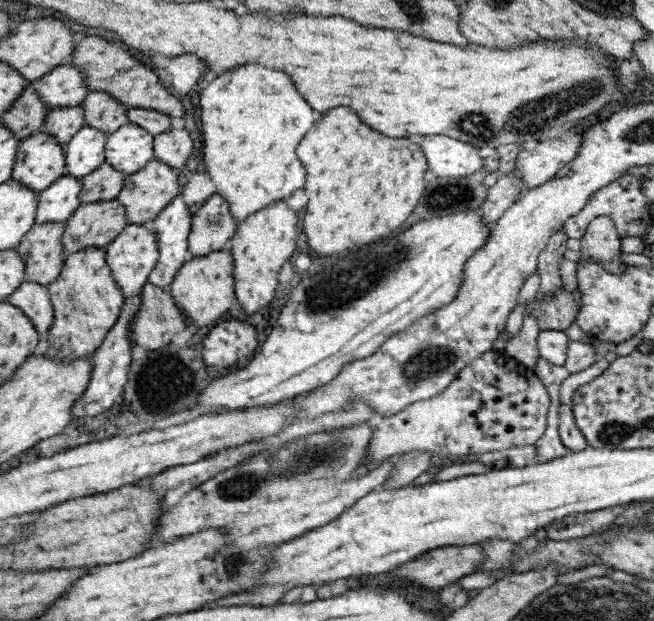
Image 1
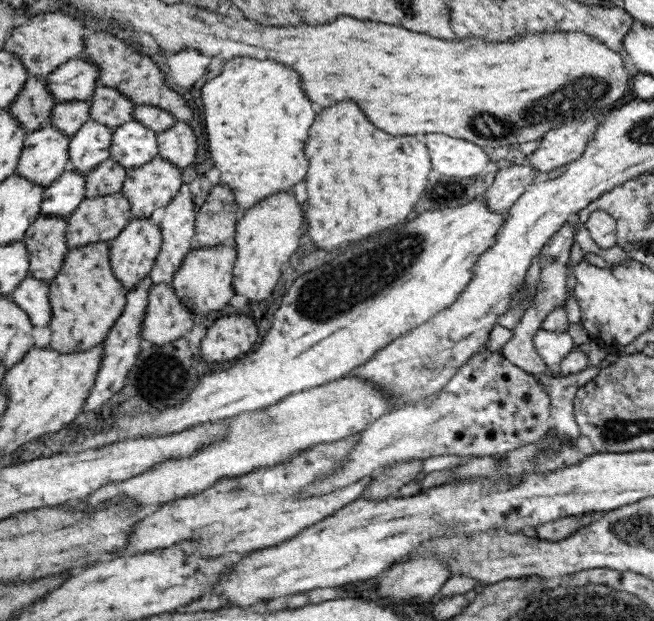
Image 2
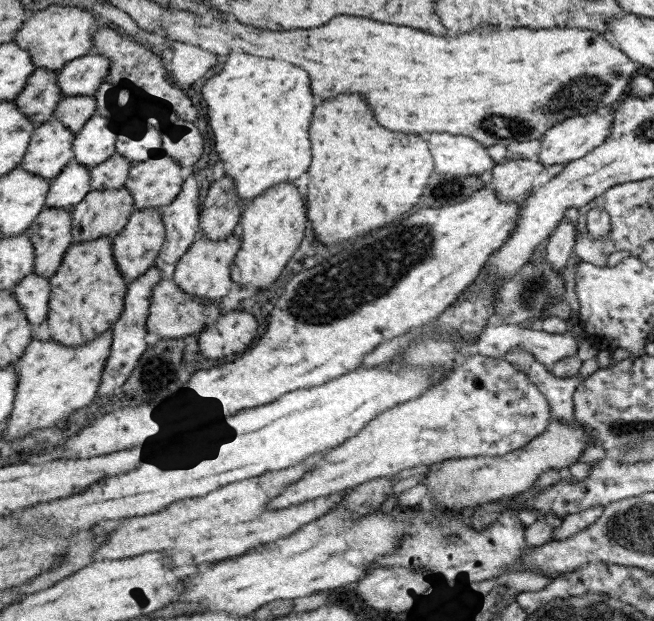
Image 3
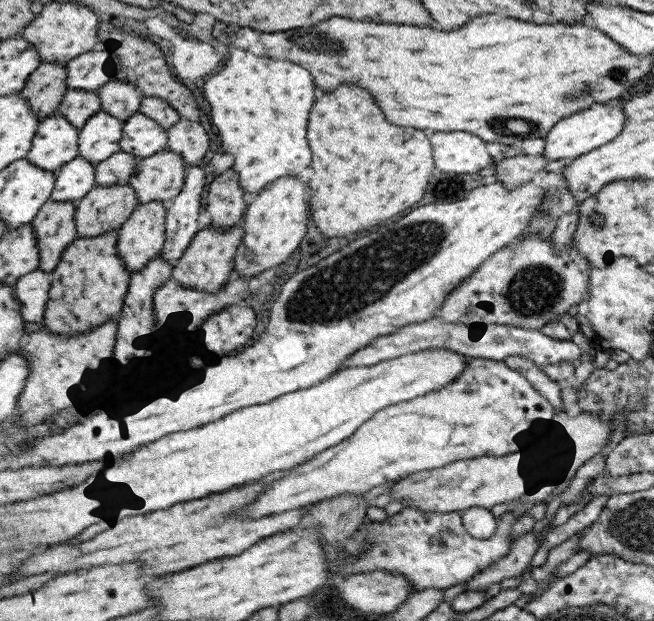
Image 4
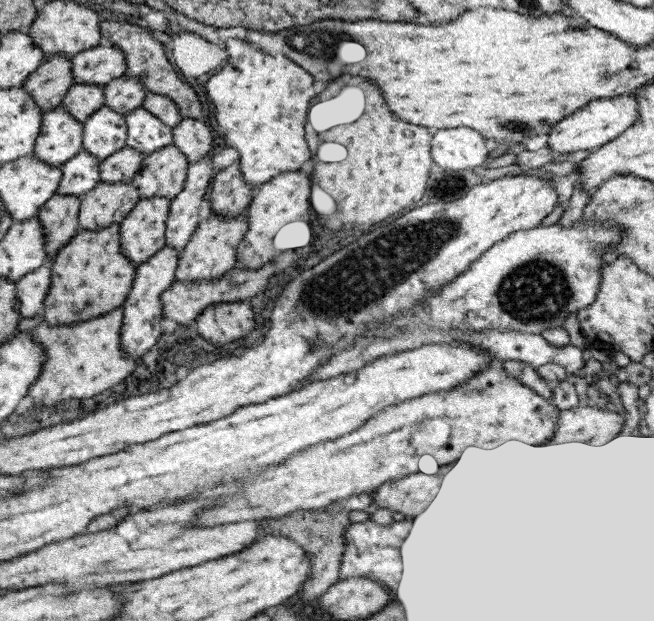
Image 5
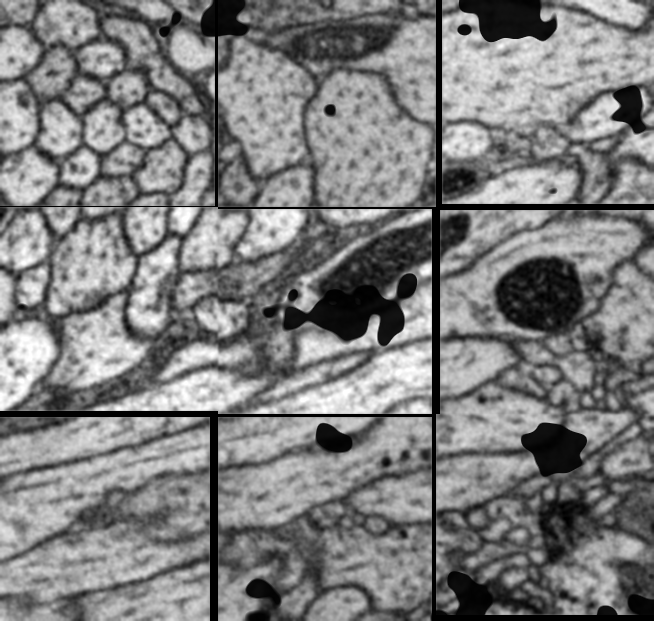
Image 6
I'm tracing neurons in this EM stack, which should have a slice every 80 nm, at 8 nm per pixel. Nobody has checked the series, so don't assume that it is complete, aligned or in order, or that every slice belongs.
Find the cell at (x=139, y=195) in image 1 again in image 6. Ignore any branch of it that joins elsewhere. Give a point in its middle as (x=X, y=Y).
(x=164, y=173)

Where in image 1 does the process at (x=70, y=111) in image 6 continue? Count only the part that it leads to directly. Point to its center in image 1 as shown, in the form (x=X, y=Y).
(x=42, y=160)

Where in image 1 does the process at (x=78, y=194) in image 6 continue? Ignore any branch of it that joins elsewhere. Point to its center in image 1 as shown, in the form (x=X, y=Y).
(x=42, y=251)

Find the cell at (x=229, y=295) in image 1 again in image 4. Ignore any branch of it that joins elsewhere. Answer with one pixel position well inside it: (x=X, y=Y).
(x=208, y=266)

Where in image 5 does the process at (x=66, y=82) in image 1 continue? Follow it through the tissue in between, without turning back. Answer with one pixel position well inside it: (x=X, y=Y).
(x=101, y=65)

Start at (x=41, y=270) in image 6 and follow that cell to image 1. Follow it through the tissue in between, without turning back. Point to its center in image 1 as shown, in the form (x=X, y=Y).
(x=34, y=299)

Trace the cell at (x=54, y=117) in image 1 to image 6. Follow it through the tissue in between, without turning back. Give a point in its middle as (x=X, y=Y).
(x=87, y=91)

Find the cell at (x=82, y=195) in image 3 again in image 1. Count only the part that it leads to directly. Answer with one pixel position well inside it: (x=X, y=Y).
(x=58, y=205)

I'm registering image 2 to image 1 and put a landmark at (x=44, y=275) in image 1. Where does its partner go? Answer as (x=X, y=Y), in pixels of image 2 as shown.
(x=44, y=275)

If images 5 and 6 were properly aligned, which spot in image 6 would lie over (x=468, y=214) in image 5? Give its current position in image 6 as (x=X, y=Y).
(x=472, y=216)

